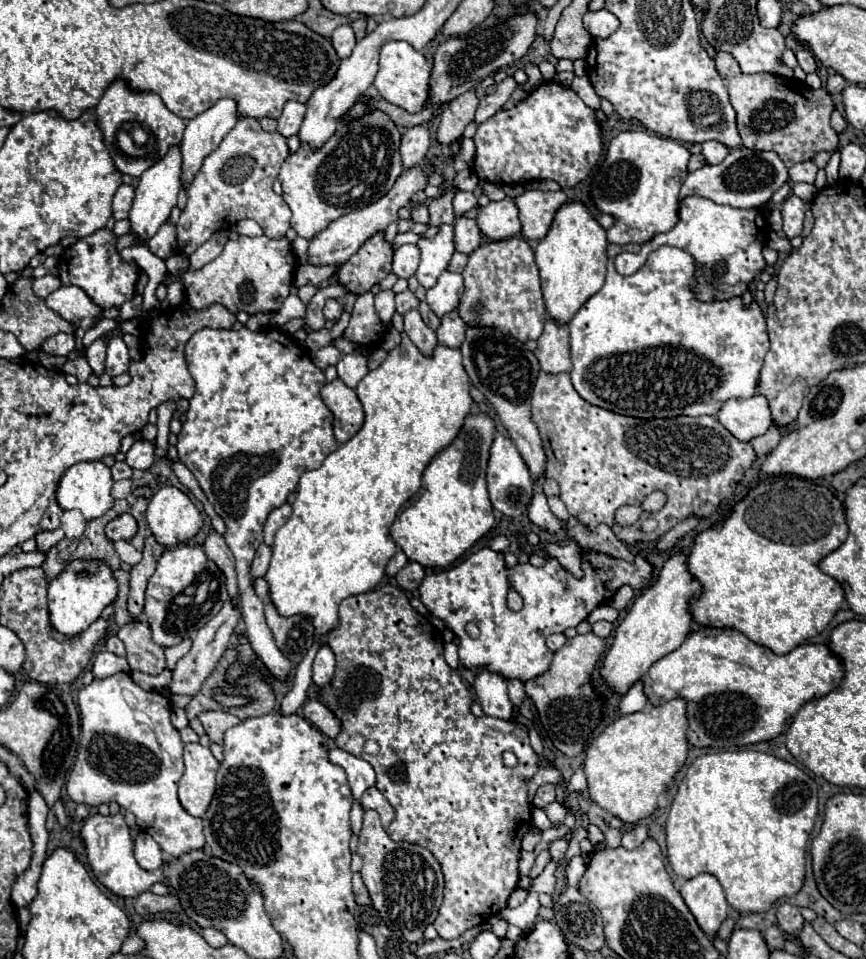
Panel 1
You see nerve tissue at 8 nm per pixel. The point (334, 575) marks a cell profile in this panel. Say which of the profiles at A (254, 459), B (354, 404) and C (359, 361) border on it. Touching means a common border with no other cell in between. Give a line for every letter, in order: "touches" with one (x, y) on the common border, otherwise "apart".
A: touches (315, 468)
B: touches (363, 420)
C: touches (361, 378)

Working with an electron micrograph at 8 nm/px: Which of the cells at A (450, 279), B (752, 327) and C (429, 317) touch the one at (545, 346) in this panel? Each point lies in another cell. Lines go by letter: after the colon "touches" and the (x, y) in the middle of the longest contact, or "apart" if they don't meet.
A: apart
B: touches (570, 348)
C: apart

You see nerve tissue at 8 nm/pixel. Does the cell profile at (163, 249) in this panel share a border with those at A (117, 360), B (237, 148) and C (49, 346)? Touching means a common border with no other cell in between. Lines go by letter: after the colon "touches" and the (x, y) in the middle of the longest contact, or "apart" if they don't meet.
A: apart
B: touches (176, 238)
C: apart

